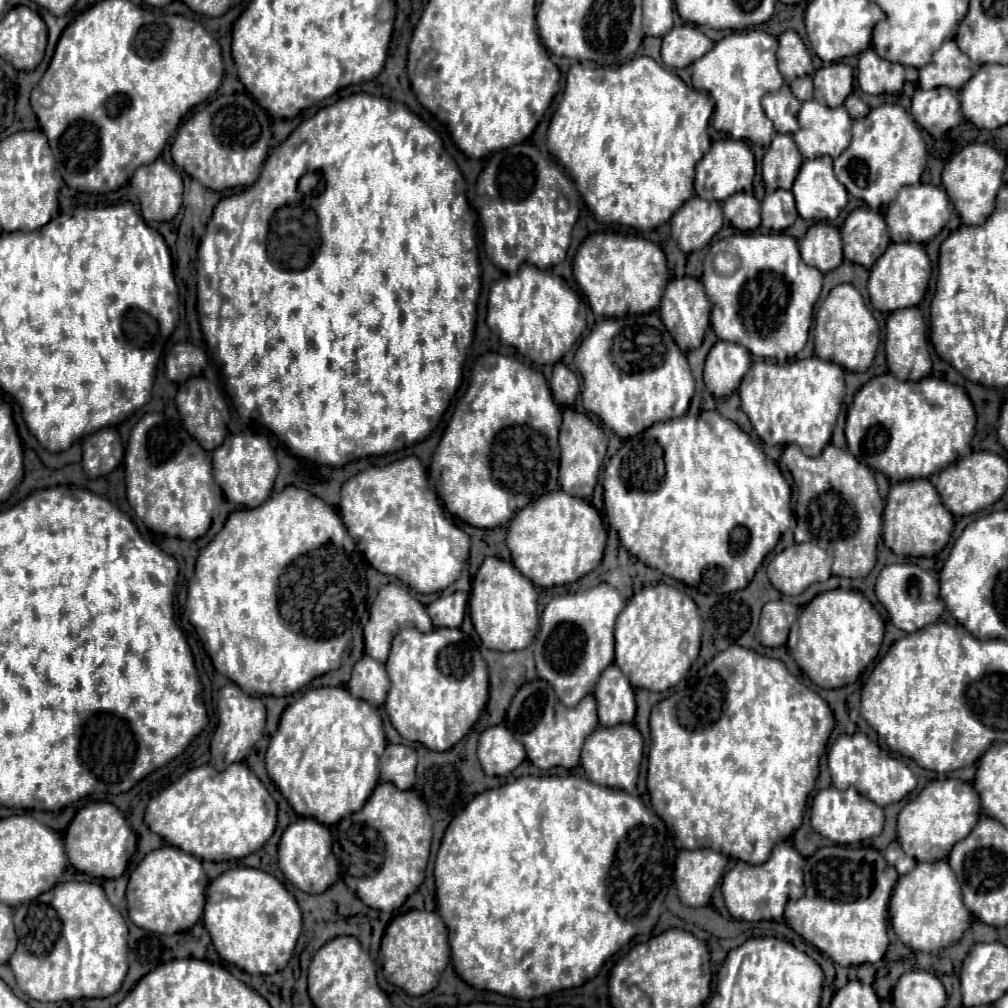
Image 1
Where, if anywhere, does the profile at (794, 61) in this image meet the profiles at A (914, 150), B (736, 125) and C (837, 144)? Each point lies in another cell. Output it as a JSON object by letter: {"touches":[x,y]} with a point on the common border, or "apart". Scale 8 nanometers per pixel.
{"A":"apart","B":{"touches":[776,61]},"C":"apart"}

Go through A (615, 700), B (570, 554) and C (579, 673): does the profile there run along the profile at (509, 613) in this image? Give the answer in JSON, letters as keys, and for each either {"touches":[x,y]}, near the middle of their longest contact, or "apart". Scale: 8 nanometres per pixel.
{"A":"apart","B":{"touches":[523,574]},"C":{"touches":[536,633]}}

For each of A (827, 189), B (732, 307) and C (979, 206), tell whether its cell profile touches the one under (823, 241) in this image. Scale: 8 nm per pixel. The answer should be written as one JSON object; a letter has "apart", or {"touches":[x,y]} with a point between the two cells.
{"A":{"touches":[820,220]},"B":{"touches":[804,261]},"C":"apart"}

